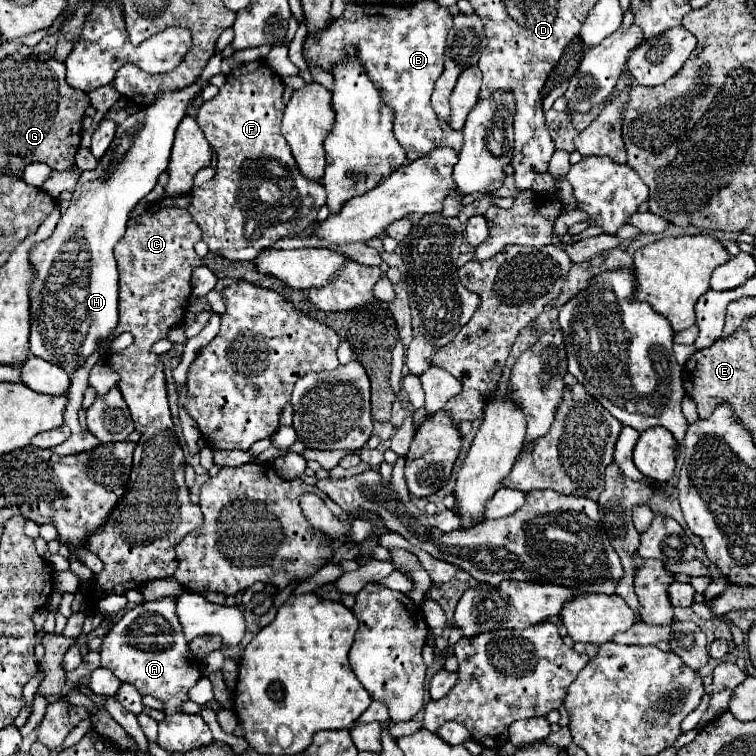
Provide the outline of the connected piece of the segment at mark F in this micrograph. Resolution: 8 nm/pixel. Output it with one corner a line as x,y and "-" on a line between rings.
264,60
244,62
236,66
228,76
220,92
204,102
196,114
196,122
206,134
212,150
216,152
216,176
202,188
190,192
190,214
202,230
202,240
208,244
210,252
224,256
228,260
254,260
260,250
268,248
272,242
288,236
300,234
304,228
316,222
320,206
326,204
326,190
320,182
308,182
298,170
290,154
290,148
280,134
280,122
284,112
284,82
268,68

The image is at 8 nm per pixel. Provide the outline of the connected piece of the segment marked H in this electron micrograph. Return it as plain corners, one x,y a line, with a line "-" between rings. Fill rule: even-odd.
196,84
186,90
162,92
156,102
140,112
128,116
116,130
112,146
100,158
94,170
80,170
78,184
74,188
68,210
62,214
54,234
32,250
32,266
38,278
32,286
32,334
30,352
46,362
60,366
64,372
74,374
84,366
86,358
108,340
118,326
118,264
114,260
114,246
124,236
130,212
134,206
157,185
158,176
168,168
174,132
186,114
190,100
200,92

